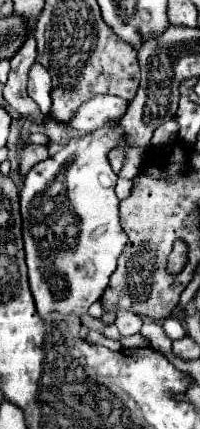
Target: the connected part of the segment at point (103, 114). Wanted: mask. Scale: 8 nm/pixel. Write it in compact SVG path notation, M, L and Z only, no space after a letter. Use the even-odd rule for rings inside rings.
M98 95L86 103L82 103L76 115L70 119L70 127L76 133L90 133L98 127L106 125L108 121L118 121L124 113L128 101L114 97L114 95Z

